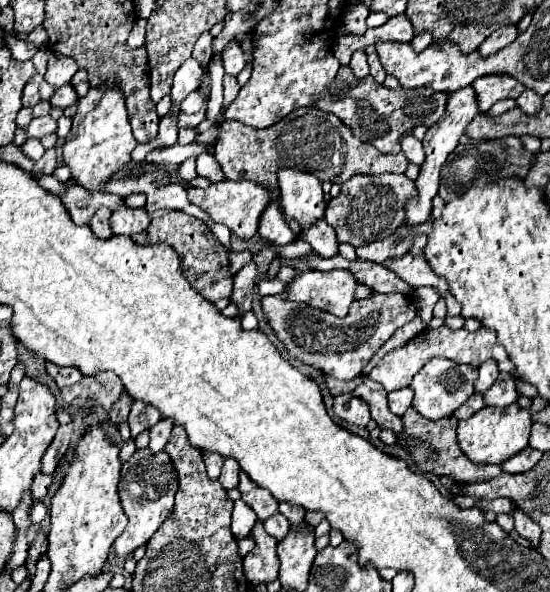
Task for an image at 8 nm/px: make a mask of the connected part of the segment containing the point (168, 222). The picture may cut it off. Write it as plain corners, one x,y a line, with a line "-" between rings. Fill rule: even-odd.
171,209
155,211
149,217
151,217
149,229
145,233
137,233
133,241
139,245
157,245
157,243
171,245
181,255
185,277
193,285
193,289
197,289
207,301
219,301
223,297
229,299
229,295
233,293
233,273
231,263
227,259
229,253
221,245
221,241
209,231
207,223

